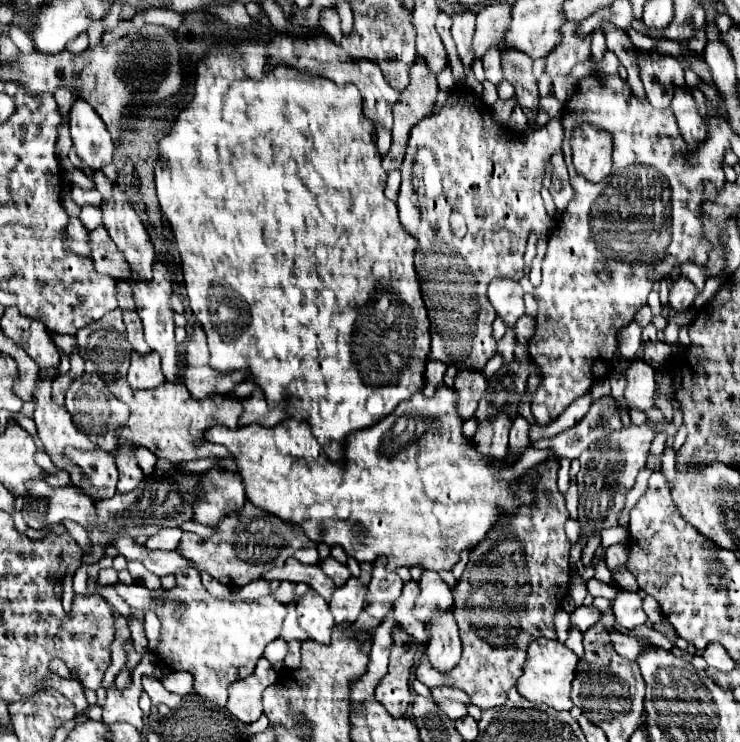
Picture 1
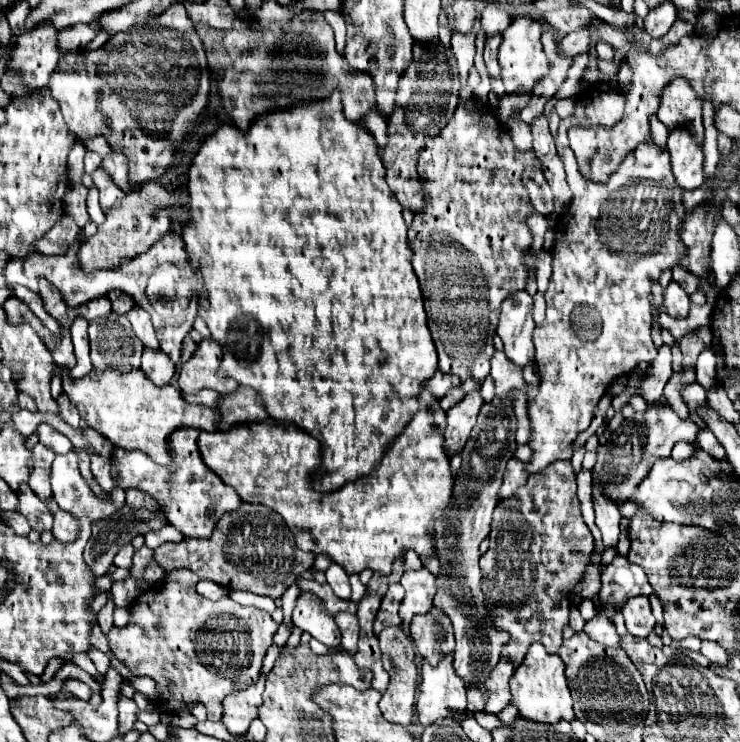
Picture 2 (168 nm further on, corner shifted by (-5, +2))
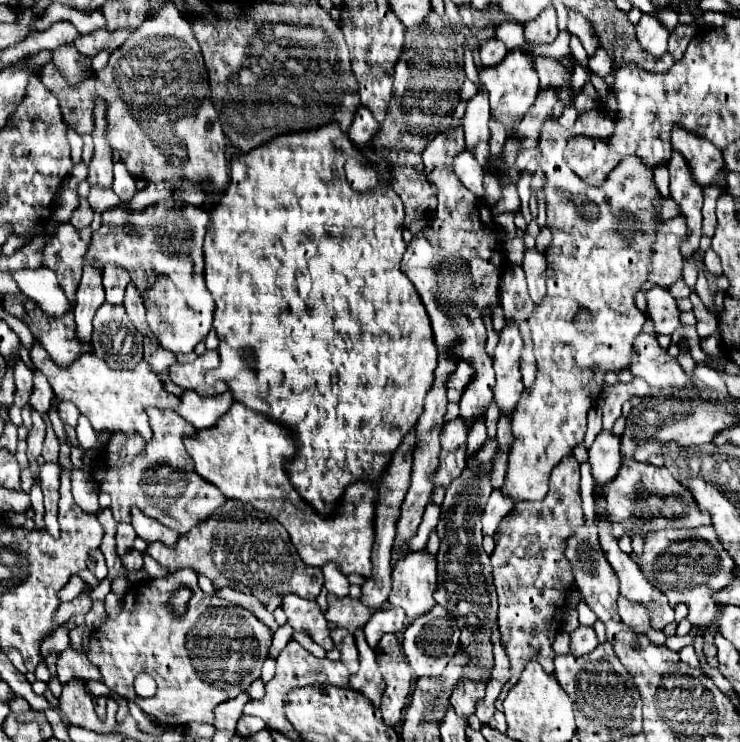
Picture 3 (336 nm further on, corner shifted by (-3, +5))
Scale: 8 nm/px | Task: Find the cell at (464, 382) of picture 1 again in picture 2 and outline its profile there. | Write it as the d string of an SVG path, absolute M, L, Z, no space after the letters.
M476 390L470 398L464 398L454 408L448 410L446 418L446 432L444 432L444 452L446 456L460 454L466 440L470 438L470 430L476 424L476 416L482 408L480 392Z

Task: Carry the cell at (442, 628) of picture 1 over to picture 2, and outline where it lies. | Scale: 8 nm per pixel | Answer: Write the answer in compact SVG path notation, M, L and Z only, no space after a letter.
M446 656L436 668L422 662L420 670L422 682L416 710L422 726L454 718L454 714L466 714L466 686L462 686L462 680L454 674L452 656Z

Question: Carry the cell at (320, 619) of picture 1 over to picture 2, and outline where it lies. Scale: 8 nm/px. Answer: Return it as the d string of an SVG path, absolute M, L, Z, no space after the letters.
M302 592L298 596L292 622L318 642L326 646L340 646L340 630L334 618L322 610L322 602L314 594Z

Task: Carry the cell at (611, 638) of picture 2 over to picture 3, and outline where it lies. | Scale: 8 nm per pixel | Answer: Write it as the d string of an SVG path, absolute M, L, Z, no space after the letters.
M580 625L580 629L570 633L570 651L575 657L584 656L598 646L598 639L593 628Z

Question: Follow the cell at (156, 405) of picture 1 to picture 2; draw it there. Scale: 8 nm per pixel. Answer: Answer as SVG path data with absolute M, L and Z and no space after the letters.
M60 368L56 372L60 374L64 394L78 408L80 416L90 428L106 436L116 448L140 450L154 462L170 462L170 456L166 454L166 438L178 426L216 430L214 420L218 418L218 412L214 408L184 402L178 388L174 388L172 384L154 386L142 370L132 370L128 374L120 374L118 370L92 370L80 380L72 380L66 368Z

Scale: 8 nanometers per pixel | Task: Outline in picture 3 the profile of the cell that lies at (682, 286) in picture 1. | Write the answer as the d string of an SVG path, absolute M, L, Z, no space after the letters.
M652 287L646 299L648 299L646 315L650 315L652 321L656 323L658 335L670 335L680 327L680 309L668 289Z

